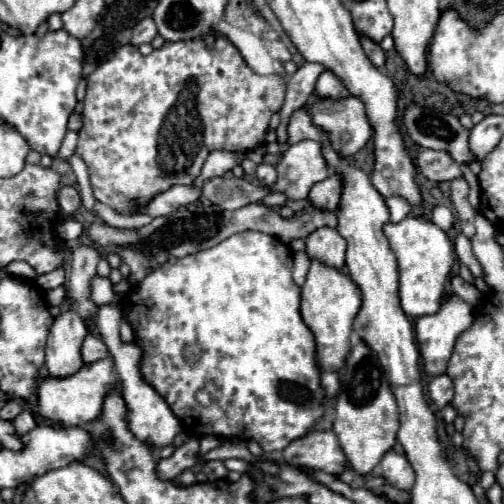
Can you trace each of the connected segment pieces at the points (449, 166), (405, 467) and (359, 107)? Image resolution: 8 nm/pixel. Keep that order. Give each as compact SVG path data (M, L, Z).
M422 150L416 158L416 166L418 172L432 182L450 182L464 176L452 156L442 150Z
M390 450L382 462L380 462L380 468L382 468L382 476L384 480L398 488L398 490L406 490L410 492L412 486L414 486L414 470L410 466L410 462L406 460L404 454L398 454L394 450Z
M348 96L348 98L318 98L310 106L310 116L312 116L312 124L318 126L328 136L332 150L342 158L350 158L360 148L364 148L364 144L368 142L368 138L374 132L370 122L368 122L364 102L360 98L356 98L356 96Z

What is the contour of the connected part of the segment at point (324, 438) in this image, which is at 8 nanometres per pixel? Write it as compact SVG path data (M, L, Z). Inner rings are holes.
M312 430L306 436L288 444L282 452L284 462L292 466L304 466L310 470L322 470L334 476L342 474L344 452L332 430Z

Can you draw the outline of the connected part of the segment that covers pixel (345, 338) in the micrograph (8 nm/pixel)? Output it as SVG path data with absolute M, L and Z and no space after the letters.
M312 258L306 284L302 286L300 314L316 338L316 354L322 370L340 370L344 366L344 358L350 352L350 334L358 310L360 286L356 286L346 272Z

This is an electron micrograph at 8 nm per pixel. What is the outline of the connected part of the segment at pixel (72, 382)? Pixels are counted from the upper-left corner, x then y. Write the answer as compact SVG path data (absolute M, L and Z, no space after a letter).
M104 358L104 360L92 362L92 364L84 364L76 374L66 376L66 378L46 376L36 386L36 402L32 404L32 412L42 416L42 418L48 418L50 422L62 424L64 428L84 426L84 424L88 424L100 416L104 396L116 386L116 382L118 382L118 378L114 372L112 358Z

